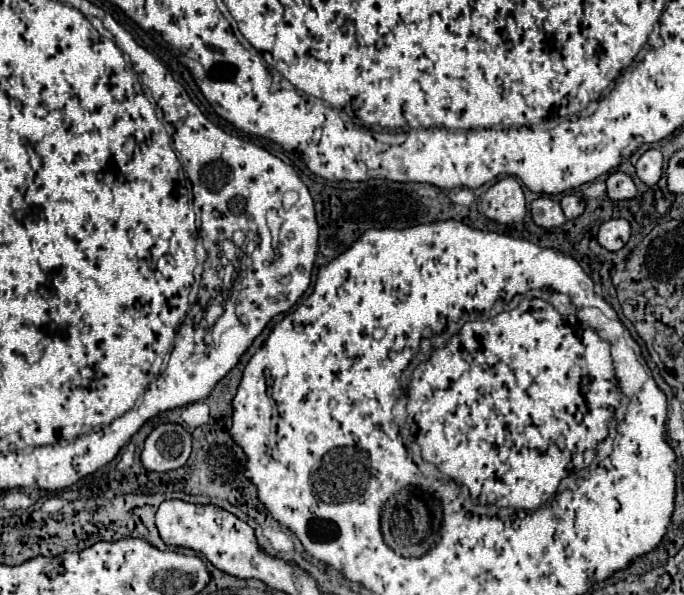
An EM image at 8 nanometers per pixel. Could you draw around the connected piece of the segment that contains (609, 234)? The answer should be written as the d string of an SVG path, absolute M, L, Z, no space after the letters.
M614 218L604 222L598 232L598 242L610 252L624 248L628 238L630 238L630 224L624 218Z

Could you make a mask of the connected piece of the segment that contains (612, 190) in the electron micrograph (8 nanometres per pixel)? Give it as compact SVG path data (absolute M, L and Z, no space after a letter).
M612 172L606 180L606 194L612 198L612 200L630 200L636 196L636 186L634 186L634 180L624 174L624 172Z

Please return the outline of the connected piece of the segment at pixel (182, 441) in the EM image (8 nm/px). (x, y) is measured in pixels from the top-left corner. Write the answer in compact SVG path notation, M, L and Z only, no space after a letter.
M160 424L146 438L142 464L154 472L170 472L186 464L192 448L192 434L180 424Z

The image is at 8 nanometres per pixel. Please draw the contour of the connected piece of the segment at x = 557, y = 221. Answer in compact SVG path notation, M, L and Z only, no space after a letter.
M542 196L530 204L530 214L532 214L532 220L542 228L556 228L566 222L560 204L546 196Z

